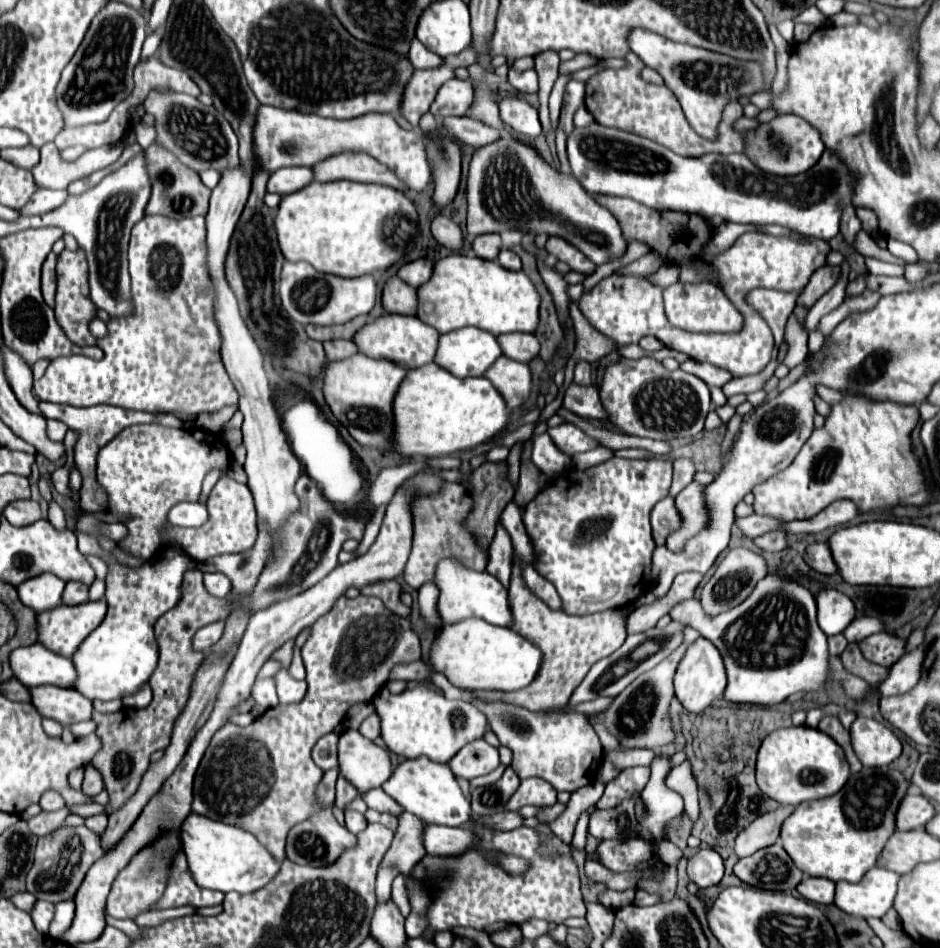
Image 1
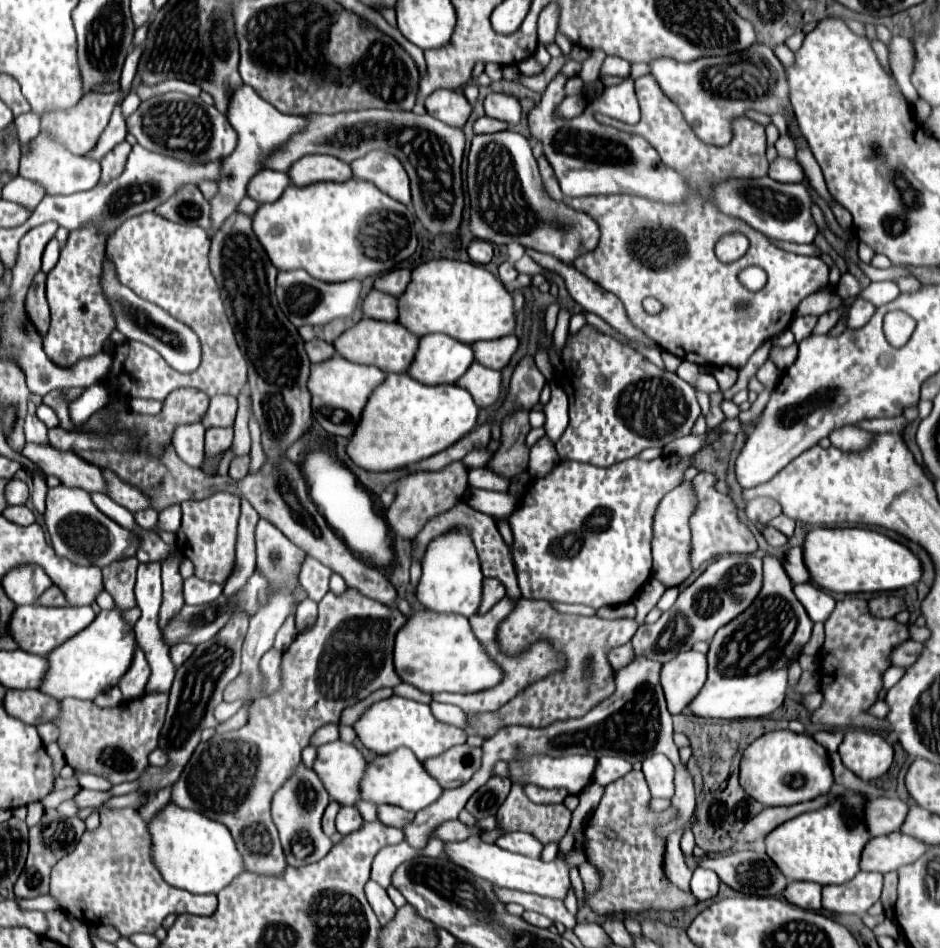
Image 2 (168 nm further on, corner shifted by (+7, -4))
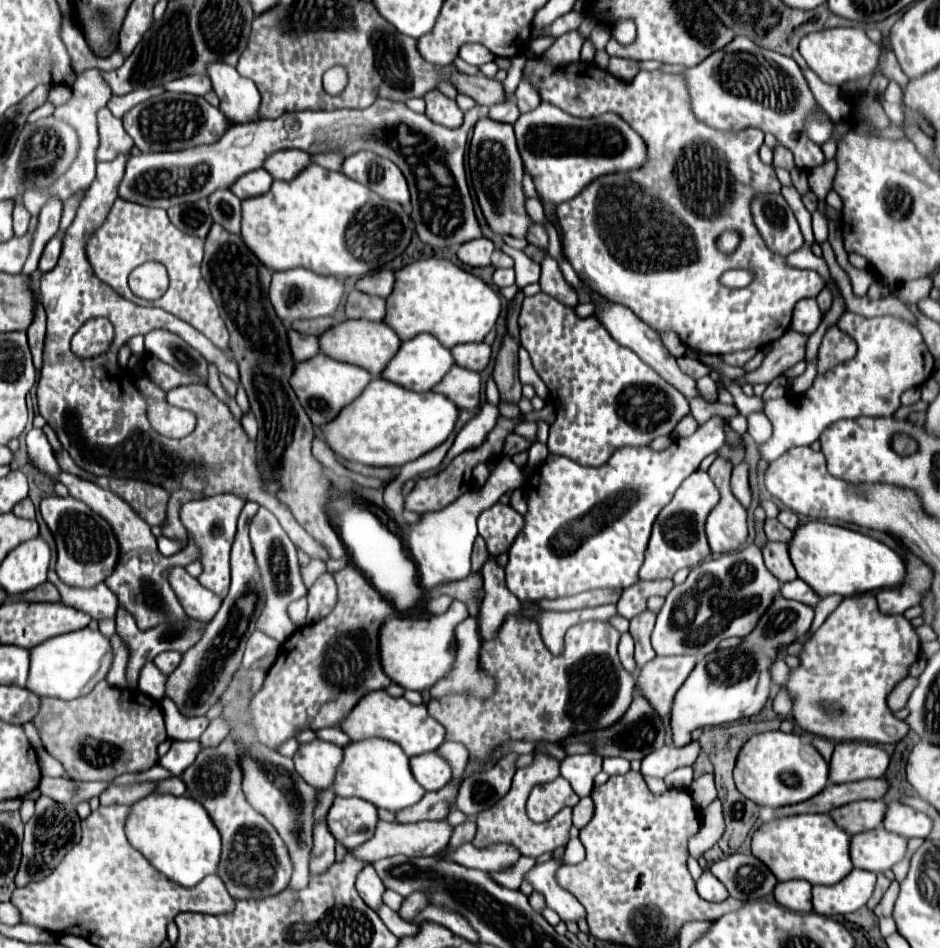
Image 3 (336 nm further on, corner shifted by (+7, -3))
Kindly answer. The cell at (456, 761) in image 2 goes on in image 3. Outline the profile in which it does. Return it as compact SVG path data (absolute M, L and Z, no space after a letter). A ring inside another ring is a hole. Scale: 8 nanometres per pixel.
M437 751L411 757L411 771L427 791L439 791L453 779L451 765Z

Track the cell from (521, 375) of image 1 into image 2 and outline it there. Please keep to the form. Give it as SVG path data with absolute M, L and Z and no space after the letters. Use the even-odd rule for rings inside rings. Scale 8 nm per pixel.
M473 362L469 366L467 374L463 374L463 378L455 384L465 388L473 396L473 400L479 408L489 408L499 400L501 374L497 370L489 370L489 368L481 366L479 362Z

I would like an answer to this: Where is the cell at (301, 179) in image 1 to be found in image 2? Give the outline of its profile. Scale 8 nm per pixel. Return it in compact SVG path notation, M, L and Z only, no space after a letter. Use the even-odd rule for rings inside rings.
M261 170L261 174L255 174L249 180L247 196L255 202L275 202L283 190L289 186L289 176L285 172L273 172L273 170Z

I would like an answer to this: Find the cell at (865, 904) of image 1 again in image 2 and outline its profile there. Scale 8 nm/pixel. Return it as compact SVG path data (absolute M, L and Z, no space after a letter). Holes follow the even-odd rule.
M859 872L841 886L823 888L823 908L835 914L865 914L881 896L883 876L879 872Z

